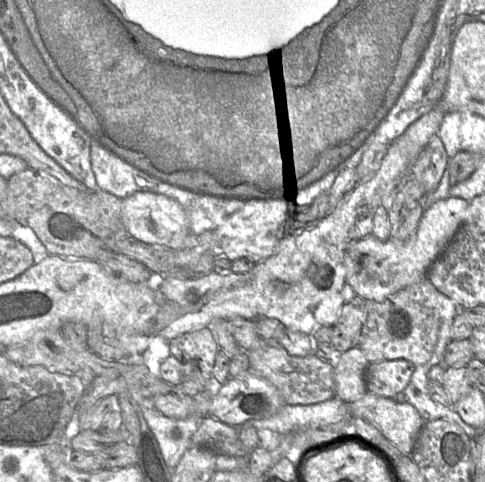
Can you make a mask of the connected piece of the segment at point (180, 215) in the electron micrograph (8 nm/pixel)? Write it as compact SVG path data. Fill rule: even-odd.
M135 192L121 202L121 220L128 235L142 243L179 249L191 234L189 219L181 205L162 194Z

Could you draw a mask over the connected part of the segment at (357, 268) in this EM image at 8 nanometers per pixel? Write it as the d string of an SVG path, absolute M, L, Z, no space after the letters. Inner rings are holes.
M451 196L432 203L425 208L415 233L404 241L380 241L373 235L361 238L345 254L346 283L357 297L378 302L427 278L431 264L446 250L463 223L468 206L466 200Z

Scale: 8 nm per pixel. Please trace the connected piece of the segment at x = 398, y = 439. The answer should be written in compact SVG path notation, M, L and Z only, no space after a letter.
M367 392L360 400L348 403L351 417L362 417L371 422L391 441L403 455L411 455L424 421L417 410L408 403L386 398Z

